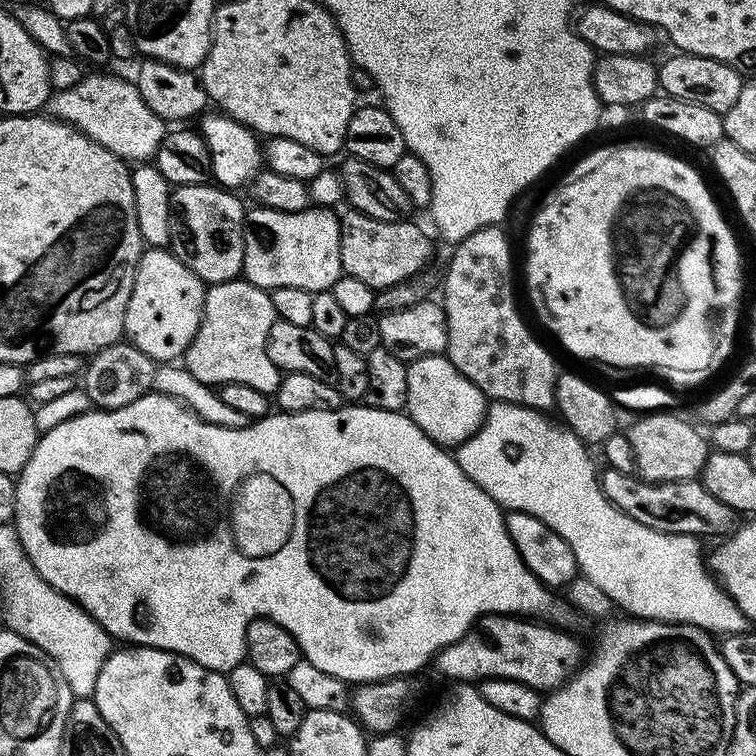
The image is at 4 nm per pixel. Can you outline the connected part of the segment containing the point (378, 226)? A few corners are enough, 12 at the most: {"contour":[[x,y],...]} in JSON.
{"contour":[[340,216],[340,267],[374,290],[421,275],[432,240],[411,219]]}

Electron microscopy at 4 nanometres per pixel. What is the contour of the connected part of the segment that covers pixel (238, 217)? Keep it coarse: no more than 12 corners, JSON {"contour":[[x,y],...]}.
{"contour":[[212,182],[170,194],[170,250],[208,286],[244,266],[245,205]]}

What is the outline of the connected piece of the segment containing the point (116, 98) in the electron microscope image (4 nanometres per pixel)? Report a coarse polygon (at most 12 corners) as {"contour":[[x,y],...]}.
{"contour":[[84,74],[46,112],[125,162],[151,161],[166,121],[131,79]]}

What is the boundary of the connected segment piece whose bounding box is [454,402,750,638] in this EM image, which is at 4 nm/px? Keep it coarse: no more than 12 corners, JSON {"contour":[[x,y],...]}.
{"contour":[[489,403],[455,449],[637,620],[749,631],[695,536],[622,514],[584,441]]}

